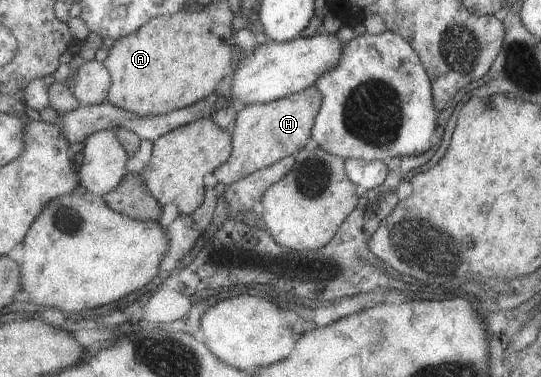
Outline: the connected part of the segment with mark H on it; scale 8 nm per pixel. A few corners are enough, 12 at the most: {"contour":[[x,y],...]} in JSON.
{"contour":[[315,85],[237,107],[233,184],[301,150],[321,103]]}

